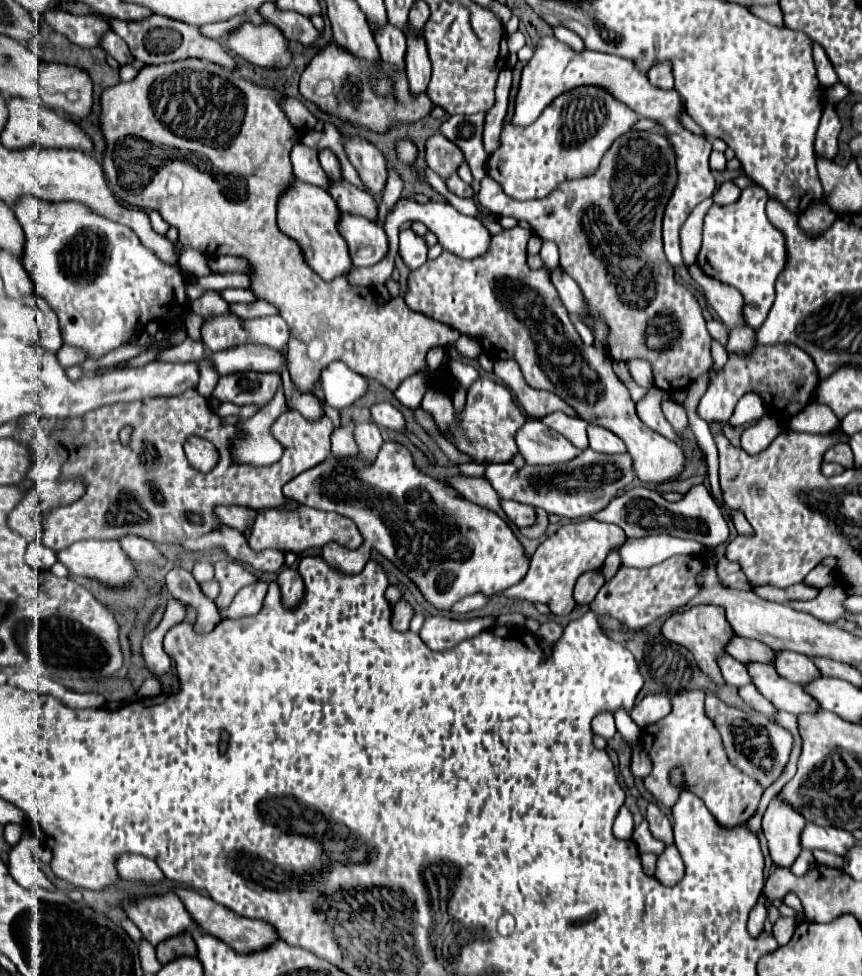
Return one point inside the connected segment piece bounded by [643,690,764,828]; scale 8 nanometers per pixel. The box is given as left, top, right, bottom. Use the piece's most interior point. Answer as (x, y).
(687, 738)

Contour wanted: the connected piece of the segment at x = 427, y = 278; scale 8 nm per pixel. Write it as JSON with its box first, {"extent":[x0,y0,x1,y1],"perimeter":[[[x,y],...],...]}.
{"extent":[405,226,685,486],"perimeter":[[[515,226],[511,230],[503,230],[491,236],[491,250],[485,256],[479,256],[473,260],[461,260],[455,254],[443,252],[439,258],[427,260],[419,270],[413,270],[409,274],[409,288],[405,294],[405,302],[415,312],[433,316],[433,320],[447,324],[449,328],[479,340],[479,344],[483,346],[483,352],[491,360],[513,358],[521,366],[523,378],[531,388],[559,394],[559,398],[563,398],[569,406],[573,406],[585,422],[593,422],[597,426],[603,426],[615,432],[625,442],[627,452],[633,458],[635,474],[641,482],[659,486],[659,484],[677,480],[681,472],[685,470],[685,454],[681,446],[665,440],[661,434],[641,424],[639,416],[635,414],[635,404],[629,396],[629,390],[613,372],[611,360],[597,346],[585,346],[583,340],[579,338],[577,330],[573,328],[569,320],[565,306],[561,304],[557,296],[555,286],[551,284],[549,272],[547,270],[537,272],[527,266],[525,258],[527,258],[529,238],[531,238],[529,230]]]}

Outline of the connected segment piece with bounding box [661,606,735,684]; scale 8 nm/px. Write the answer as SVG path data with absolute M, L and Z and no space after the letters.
M693 606L685 612L677 612L673 614L665 624L663 624L663 636L675 644L685 646L687 650L693 652L699 668L709 674L717 684L723 684L723 676L719 672L717 666L717 656L725 652L727 642L731 640L731 636L735 634L729 626L729 622L725 620L725 610L717 608L717 606Z

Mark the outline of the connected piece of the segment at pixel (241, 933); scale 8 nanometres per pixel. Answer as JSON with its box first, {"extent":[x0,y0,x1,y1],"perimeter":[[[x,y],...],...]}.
{"extent":[173,888,277,954],"perimeter":[[[173,888],[173,892],[179,896],[179,900],[185,904],[185,908],[189,908],[189,916],[193,916],[193,922],[207,934],[213,934],[215,938],[223,940],[225,944],[229,944],[235,952],[239,954],[247,954],[247,952],[257,952],[269,944],[273,944],[277,940],[277,932],[273,930],[273,926],[261,922],[261,920],[251,920],[251,918],[243,918],[237,916],[233,910],[209,900],[209,896],[203,896],[195,890],[189,888]]]}

